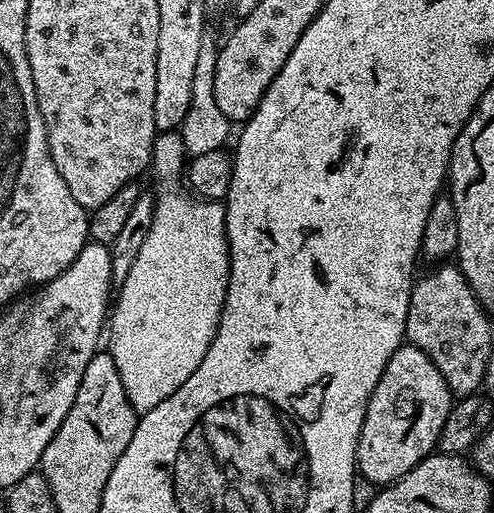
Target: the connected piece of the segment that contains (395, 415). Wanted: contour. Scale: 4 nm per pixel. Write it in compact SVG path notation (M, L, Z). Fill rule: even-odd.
M410 344L401 345L387 360L383 368L383 376L379 376L379 384L375 384L375 392L371 392L367 404L367 416L363 420L363 428L359 432L357 445L357 469L359 474L374 483L377 488L384 488L390 482L397 482L415 464L419 464L429 454L437 450L439 432L443 432L443 424L447 424L447 416L451 412L455 397L449 390L447 382L439 374L439 369L419 348Z

